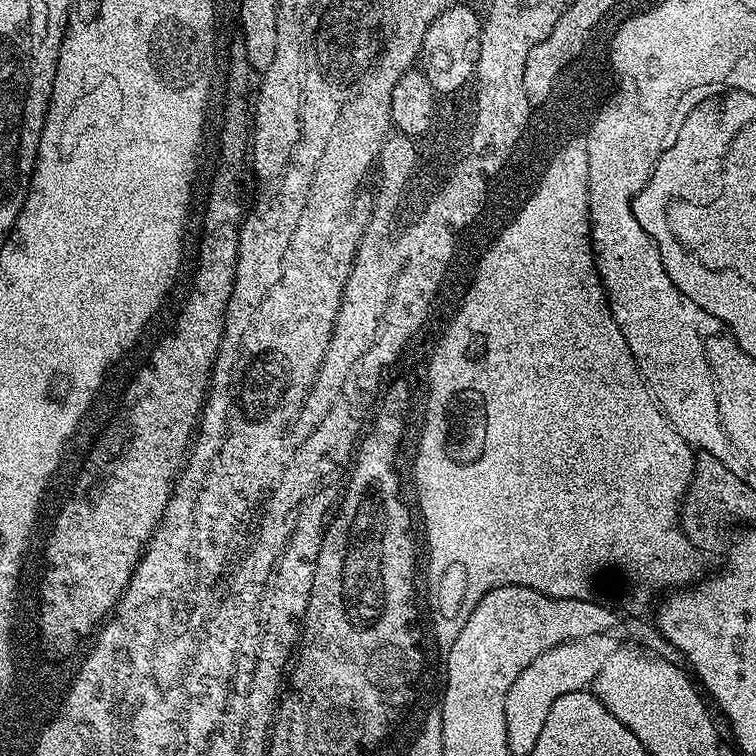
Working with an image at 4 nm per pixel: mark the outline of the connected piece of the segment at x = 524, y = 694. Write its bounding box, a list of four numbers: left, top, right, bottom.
[503,632,620,746]

